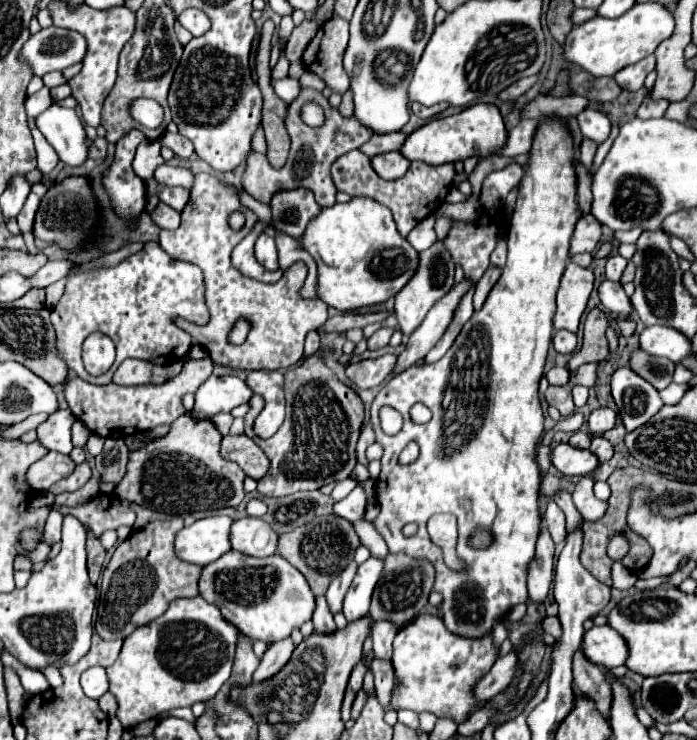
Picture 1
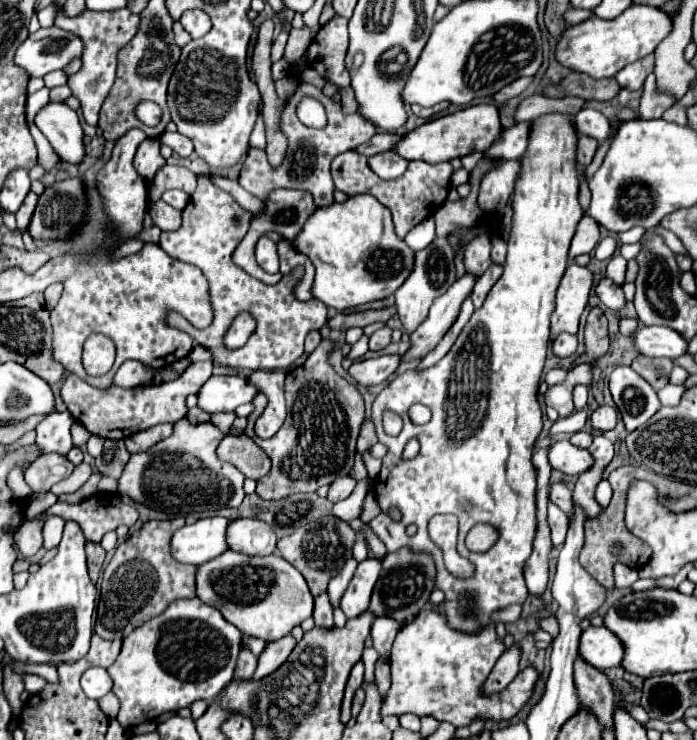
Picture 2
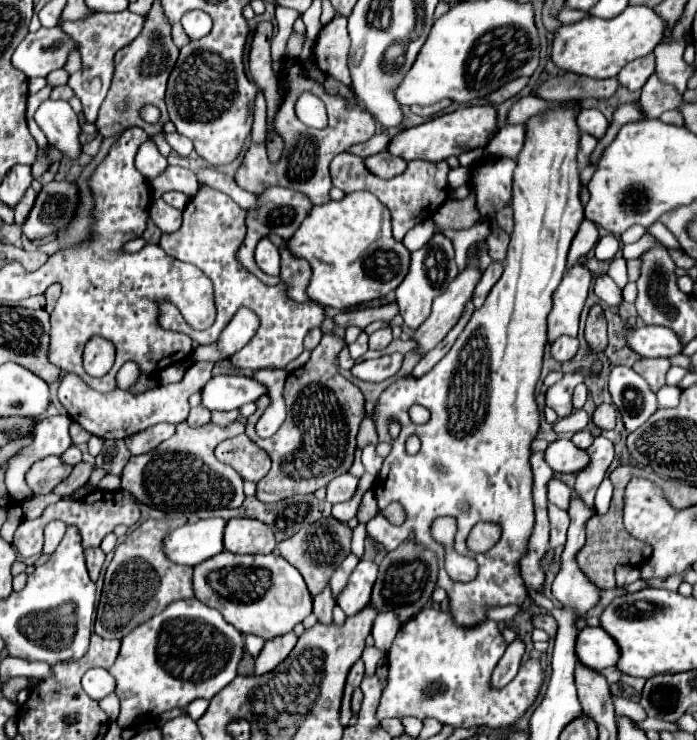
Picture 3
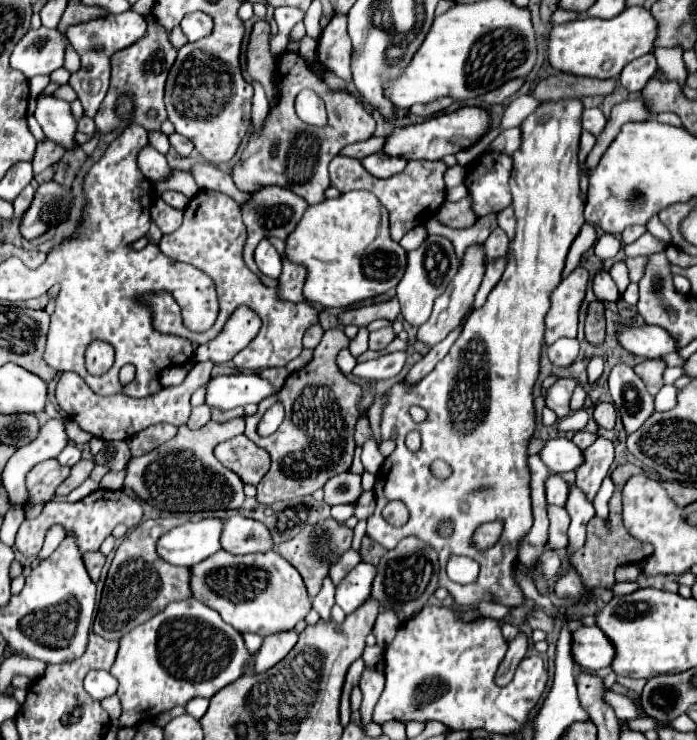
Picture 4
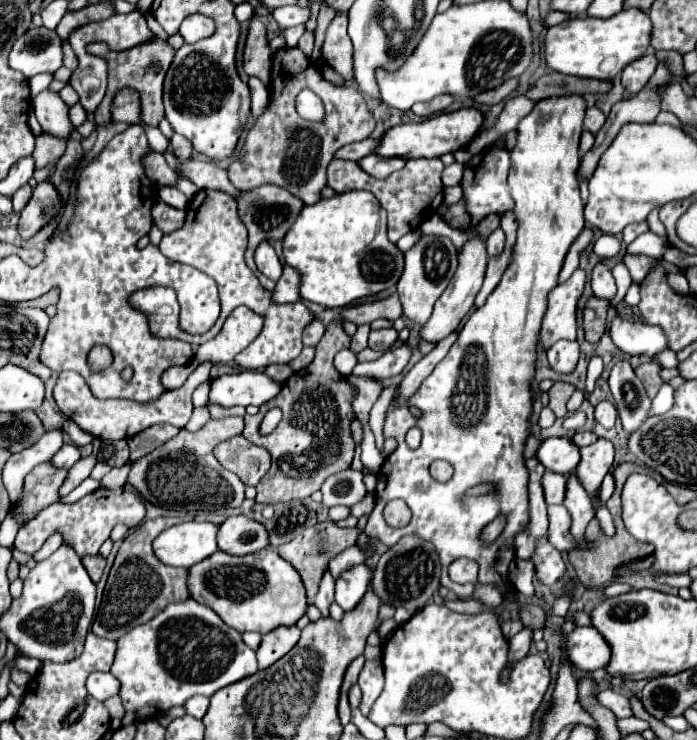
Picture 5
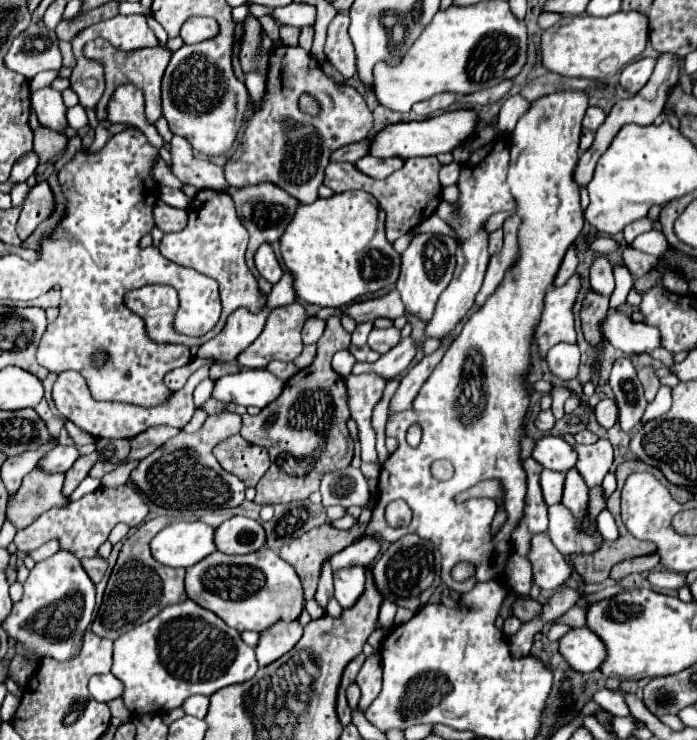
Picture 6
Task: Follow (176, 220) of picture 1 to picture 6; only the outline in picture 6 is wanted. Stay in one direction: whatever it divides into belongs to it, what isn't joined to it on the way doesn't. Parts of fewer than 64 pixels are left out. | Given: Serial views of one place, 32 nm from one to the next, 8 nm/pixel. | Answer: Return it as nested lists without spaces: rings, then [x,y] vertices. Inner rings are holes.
[[[158,202],[154,208],[154,220],[156,220],[156,226],[166,234],[180,232],[188,224],[188,212],[172,208],[164,202]]]

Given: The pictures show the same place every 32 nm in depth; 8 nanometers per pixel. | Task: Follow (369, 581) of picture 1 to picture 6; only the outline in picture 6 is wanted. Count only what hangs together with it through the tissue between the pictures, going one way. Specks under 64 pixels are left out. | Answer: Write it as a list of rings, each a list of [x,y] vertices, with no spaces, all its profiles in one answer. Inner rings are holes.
[[[362,566],[352,568],[340,568],[334,572],[334,596],[340,602],[342,608],[350,608],[356,604],[360,594],[364,592],[366,576]]]

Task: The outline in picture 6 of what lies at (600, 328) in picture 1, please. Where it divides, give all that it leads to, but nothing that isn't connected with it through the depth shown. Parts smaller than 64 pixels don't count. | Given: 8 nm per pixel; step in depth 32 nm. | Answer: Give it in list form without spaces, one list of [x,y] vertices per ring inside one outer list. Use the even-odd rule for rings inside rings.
[[[588,290],[582,308],[580,308],[580,322],[582,322],[582,332],[586,342],[598,345],[602,342],[600,336],[600,320],[608,312],[608,296],[598,294],[594,290]]]

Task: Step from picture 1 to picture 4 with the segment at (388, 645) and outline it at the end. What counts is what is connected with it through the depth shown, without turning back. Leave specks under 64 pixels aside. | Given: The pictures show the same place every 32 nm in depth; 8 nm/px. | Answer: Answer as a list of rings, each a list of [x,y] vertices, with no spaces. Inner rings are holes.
[[[380,612],[378,620],[376,620],[376,626],[374,626],[374,636],[376,636],[380,648],[386,648],[392,642],[392,636],[396,634],[398,626],[400,626],[400,622],[398,622],[394,612],[390,612],[390,614]]]

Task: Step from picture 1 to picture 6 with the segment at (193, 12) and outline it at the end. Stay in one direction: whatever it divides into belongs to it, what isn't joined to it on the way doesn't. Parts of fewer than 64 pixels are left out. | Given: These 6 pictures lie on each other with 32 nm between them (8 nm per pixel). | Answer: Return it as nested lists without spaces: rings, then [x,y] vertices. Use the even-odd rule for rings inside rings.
[[[190,18],[182,26],[180,36],[186,44],[196,44],[196,42],[204,42],[218,36],[218,32],[220,32],[220,26],[214,18]]]

